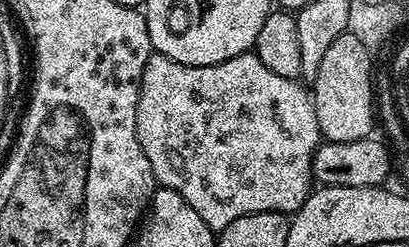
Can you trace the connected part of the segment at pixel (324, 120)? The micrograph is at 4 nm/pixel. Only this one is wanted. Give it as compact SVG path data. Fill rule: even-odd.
M350 32L343 33L331 44L320 61L318 75L311 81L311 97L321 136L327 142L363 140L374 133L375 69L374 55Z

